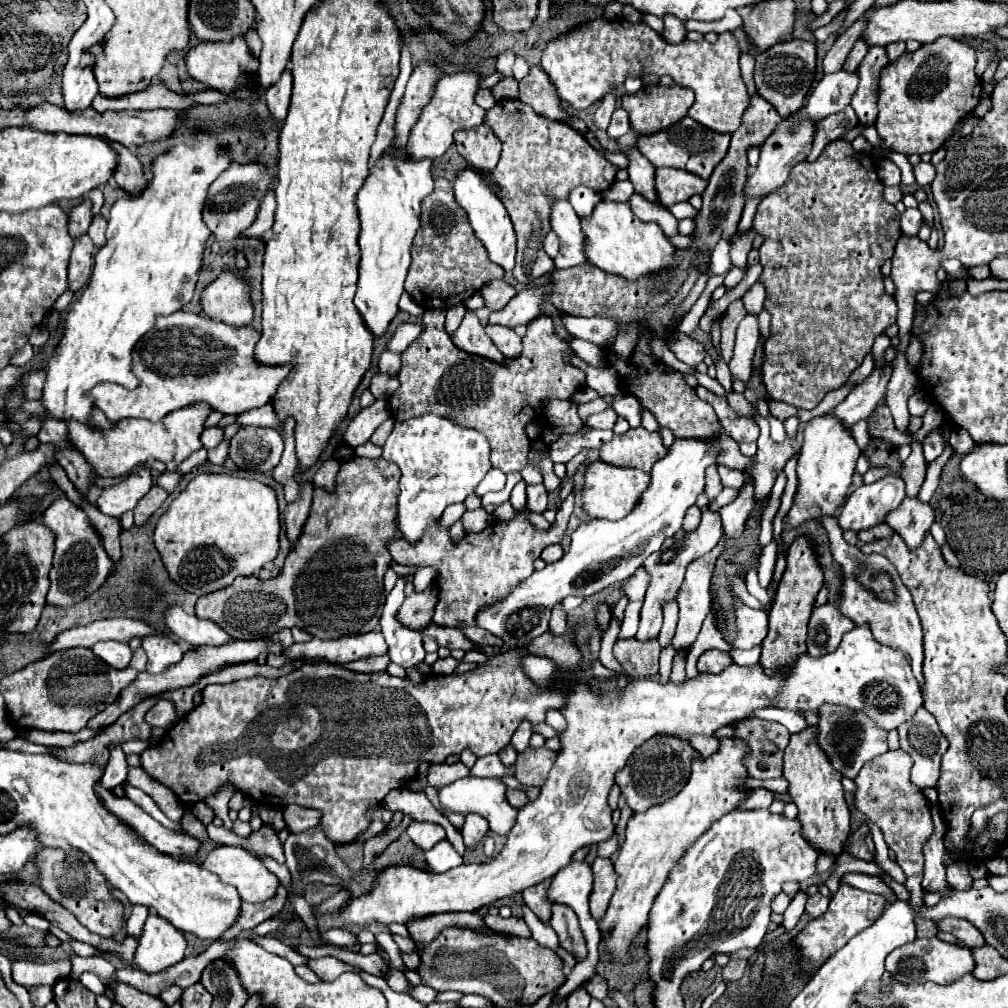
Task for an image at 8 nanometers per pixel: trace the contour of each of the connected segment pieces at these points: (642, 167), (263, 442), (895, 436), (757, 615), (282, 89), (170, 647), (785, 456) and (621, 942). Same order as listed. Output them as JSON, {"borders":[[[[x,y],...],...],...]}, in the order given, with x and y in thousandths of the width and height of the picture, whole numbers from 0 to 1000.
{"borders":[[[[625,150],[623,158],[625,158],[623,174],[629,184],[629,189],[641,195],[645,201],[657,203],[653,197],[653,191],[649,191],[649,170],[651,170],[649,164],[643,158],[639,158],[639,154],[633,150]]],[[[238,424],[228,438],[228,455],[244,467],[270,467],[282,447],[282,438],[268,424]]],[[[873,400],[869,404],[869,414],[863,414],[861,416],[861,422],[863,422],[863,432],[865,434],[875,434],[875,436],[881,436],[883,439],[887,441],[897,441],[897,439],[903,439],[903,434],[893,430],[889,424],[887,424],[887,418],[885,418],[885,412],[879,404],[879,400]]],[[[732,592],[726,594],[728,602],[728,622],[730,622],[730,634],[726,636],[726,642],[732,644],[744,644],[752,640],[762,626],[762,610],[752,604],[740,602]]],[[[284,68],[280,72],[278,80],[264,90],[264,104],[268,108],[270,118],[276,120],[276,122],[280,122],[286,114],[288,92],[290,92],[290,74],[288,74],[288,68]]],[[[153,624],[153,630],[145,630],[145,634],[141,634],[141,642],[147,650],[147,664],[149,668],[159,668],[163,666],[167,660],[177,658],[183,650],[181,642],[177,636],[169,634],[161,624]]],[[[750,406],[750,419],[754,422],[754,434],[752,434],[752,449],[748,453],[748,461],[740,463],[740,467],[748,473],[748,493],[756,495],[758,491],[764,491],[766,481],[770,477],[770,467],[774,467],[780,457],[794,445],[796,441],[796,428],[798,420],[792,422],[790,436],[780,436],[778,439],[766,438],[762,430],[762,418],[752,410]]],[[[718,731],[714,741],[704,751],[687,753],[687,765],[681,781],[657,799],[649,799],[639,807],[627,807],[621,818],[621,832],[609,856],[613,864],[613,880],[605,894],[605,900],[595,914],[595,924],[603,926],[601,941],[609,947],[613,955],[623,955],[623,939],[629,928],[643,914],[645,900],[661,876],[665,864],[673,858],[673,852],[681,848],[681,840],[690,836],[690,832],[704,822],[706,816],[716,813],[716,809],[732,803],[734,797],[746,787],[746,783],[736,783],[738,775],[744,773],[738,753],[744,747],[744,739],[738,733]]]]}

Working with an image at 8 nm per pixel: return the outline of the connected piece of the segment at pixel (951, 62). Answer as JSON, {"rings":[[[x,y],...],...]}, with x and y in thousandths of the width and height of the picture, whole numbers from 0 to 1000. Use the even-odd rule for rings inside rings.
{"rings":[[[931,39],[931,43],[915,45],[907,53],[897,53],[891,61],[875,68],[873,74],[873,92],[871,92],[871,120],[869,128],[875,138],[877,148],[891,150],[895,154],[917,154],[931,150],[946,126],[960,116],[974,98],[974,80],[966,72],[968,57],[966,49],[956,41],[948,39]]]}

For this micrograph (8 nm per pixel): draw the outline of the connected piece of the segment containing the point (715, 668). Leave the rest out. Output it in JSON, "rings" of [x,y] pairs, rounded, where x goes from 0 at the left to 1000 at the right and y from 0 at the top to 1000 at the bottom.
{"rings":[[[707,644],[700,646],[694,651],[691,664],[693,667],[698,668],[714,668],[722,662],[724,658],[727,658],[727,655],[722,647]]]}

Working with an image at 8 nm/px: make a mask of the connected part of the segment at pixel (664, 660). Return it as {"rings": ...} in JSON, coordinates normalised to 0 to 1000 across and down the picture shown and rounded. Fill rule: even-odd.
{"rings":[[[663,638],[661,644],[657,644],[655,648],[655,676],[663,676],[665,674],[665,662],[667,662],[667,652],[669,652],[669,640]]]}

